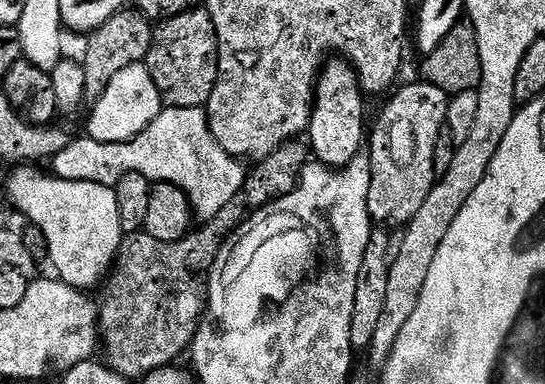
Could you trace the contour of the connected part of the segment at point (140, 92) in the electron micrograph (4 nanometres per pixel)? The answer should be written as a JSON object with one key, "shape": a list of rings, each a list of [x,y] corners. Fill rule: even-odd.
{"shape":[[[135,62],[128,68],[122,68],[106,84],[100,97],[91,103],[92,115],[88,118],[87,137],[99,142],[128,142],[134,136],[138,136],[146,127],[159,116],[162,109],[162,99],[154,80],[150,76],[147,65],[144,62]]]}

